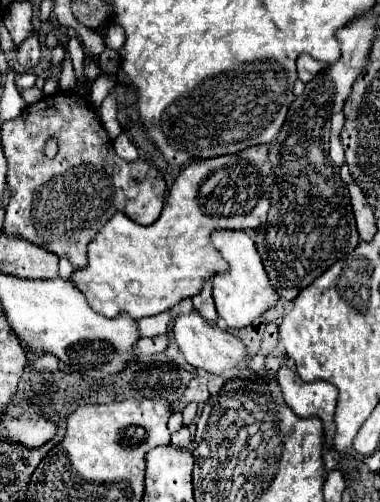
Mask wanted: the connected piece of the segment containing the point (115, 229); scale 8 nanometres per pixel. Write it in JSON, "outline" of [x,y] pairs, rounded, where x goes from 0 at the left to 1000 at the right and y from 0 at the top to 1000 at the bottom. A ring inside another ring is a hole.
{"outline":[[[692,287],[645,295],[624,307],[592,307],[555,319],[503,323],[476,339],[476,347],[455,363],[445,378],[445,402],[434,402],[418,438],[397,450],[366,450],[350,438],[339,438],[324,422],[303,426],[255,466],[255,474],[234,486],[234,530],[218,538],[197,538],[187,550],[203,574],[229,590],[229,602],[282,633],[303,633],[313,622],[339,622],[355,637],[371,637],[382,629],[408,629],[418,622],[450,618],[482,594],[508,594],[513,586],[529,582],[539,558],[561,554],[566,546],[597,542],[603,526],[555,486],[555,462],[682,458],[703,442],[703,422],[713,414],[713,375],[724,367],[703,307],[708,291]],[[561,343],[571,343],[571,378],[566,378],[571,406],[545,410],[539,398],[550,394],[529,390],[529,371]]]}

